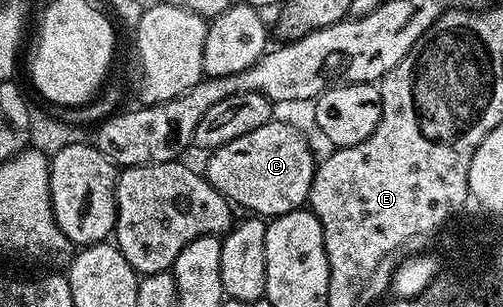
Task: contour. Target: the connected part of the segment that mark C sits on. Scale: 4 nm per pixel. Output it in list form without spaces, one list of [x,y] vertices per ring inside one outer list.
[[[273,118],[268,123],[258,126],[258,130],[250,130],[250,134],[242,134],[242,138],[234,138],[234,142],[226,142],[226,146],[213,148],[207,153],[208,161],[202,167],[204,179],[223,194],[229,204],[237,209],[245,208],[245,213],[255,214],[260,218],[275,218],[287,212],[297,212],[305,207],[310,194],[310,186],[314,182],[317,157],[312,157],[312,148],[308,140],[292,124]]]

